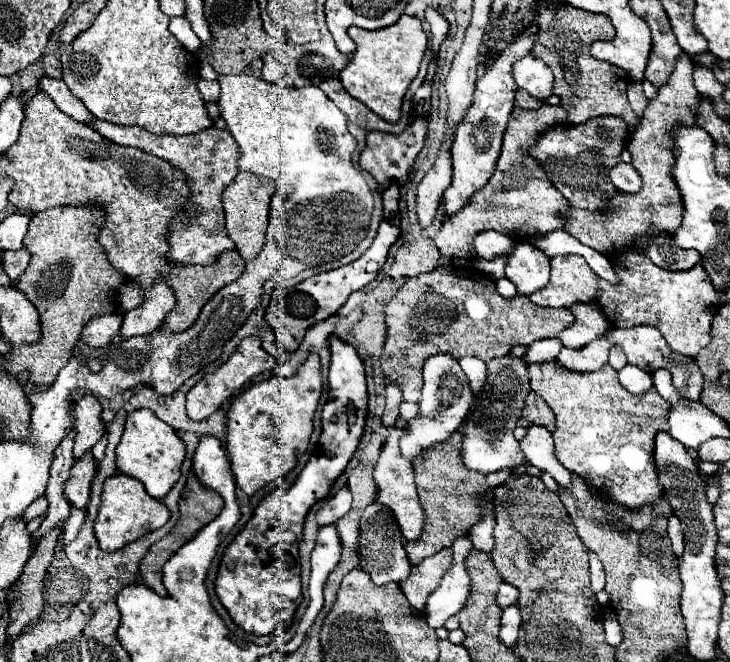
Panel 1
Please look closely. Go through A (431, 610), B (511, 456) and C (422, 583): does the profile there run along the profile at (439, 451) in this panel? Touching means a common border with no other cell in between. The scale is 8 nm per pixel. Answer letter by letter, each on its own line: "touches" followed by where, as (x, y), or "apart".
A: touches (457, 538)
B: touches (472, 470)
C: touches (431, 555)

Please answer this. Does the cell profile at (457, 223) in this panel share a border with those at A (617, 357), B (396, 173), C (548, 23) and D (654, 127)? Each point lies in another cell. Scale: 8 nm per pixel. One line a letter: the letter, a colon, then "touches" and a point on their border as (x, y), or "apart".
A: apart
B: apart
C: touches (564, 112)
D: touches (562, 216)

